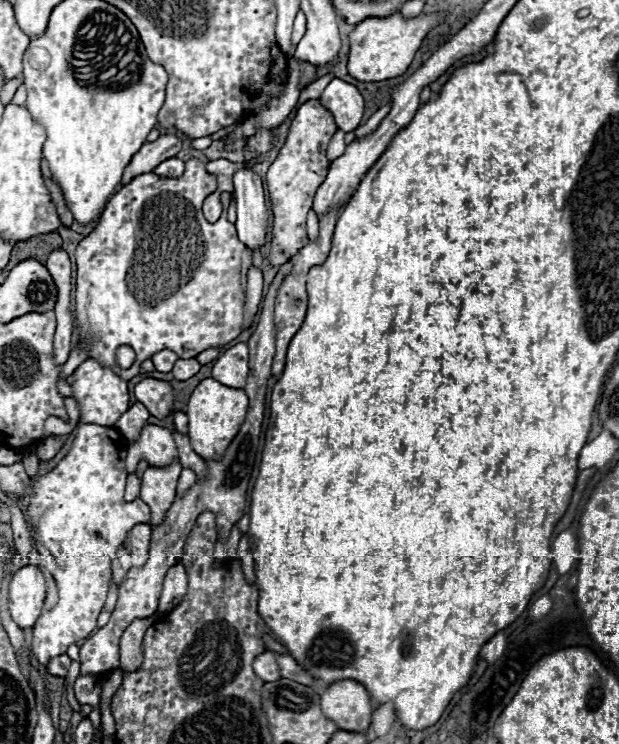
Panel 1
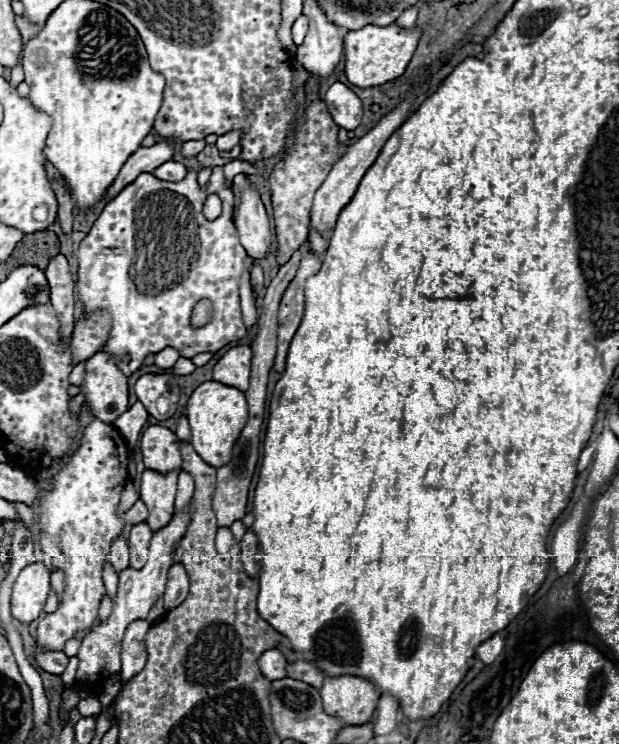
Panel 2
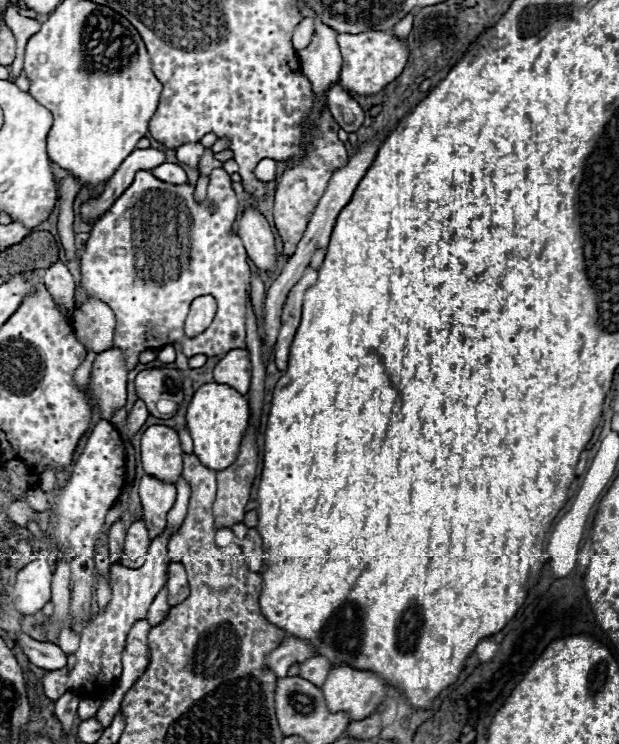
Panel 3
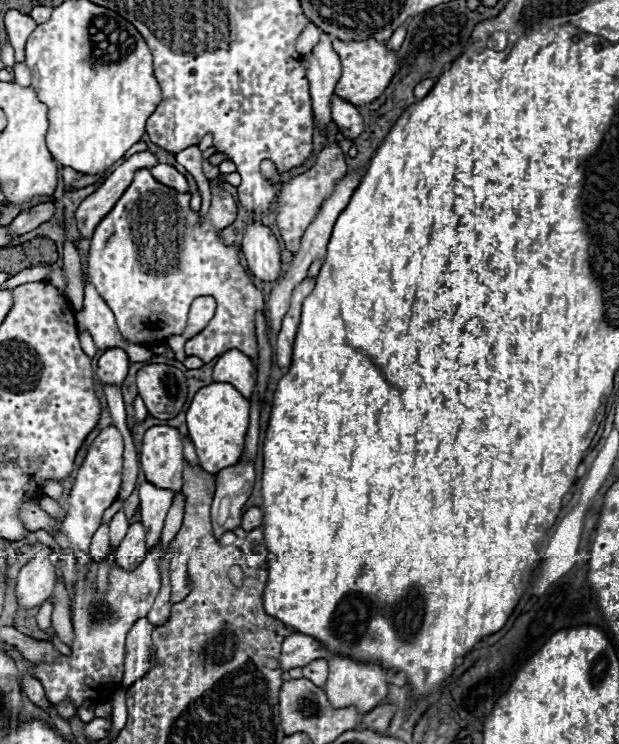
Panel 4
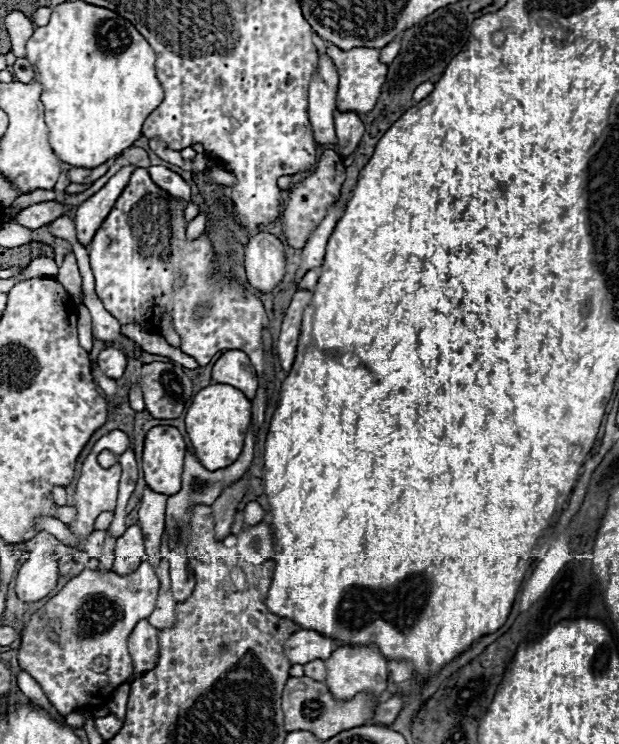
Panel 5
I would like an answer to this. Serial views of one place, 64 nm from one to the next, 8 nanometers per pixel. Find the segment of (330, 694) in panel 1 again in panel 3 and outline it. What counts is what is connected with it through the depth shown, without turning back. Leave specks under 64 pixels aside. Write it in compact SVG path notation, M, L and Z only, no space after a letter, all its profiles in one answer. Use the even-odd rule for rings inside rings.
M332 668L322 692L330 712L346 712L352 720L364 720L378 708L386 694L386 684L372 672Z

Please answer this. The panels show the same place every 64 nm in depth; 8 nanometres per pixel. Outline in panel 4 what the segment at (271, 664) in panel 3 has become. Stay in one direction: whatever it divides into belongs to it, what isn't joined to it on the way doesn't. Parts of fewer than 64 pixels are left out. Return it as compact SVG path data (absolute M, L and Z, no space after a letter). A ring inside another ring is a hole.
M292 634L282 642L282 650L280 650L280 668L282 672L288 672L290 668L296 666L306 666L312 660L318 658L328 658L326 648L322 648L318 644L318 640L314 640L312 636L302 636L302 634Z

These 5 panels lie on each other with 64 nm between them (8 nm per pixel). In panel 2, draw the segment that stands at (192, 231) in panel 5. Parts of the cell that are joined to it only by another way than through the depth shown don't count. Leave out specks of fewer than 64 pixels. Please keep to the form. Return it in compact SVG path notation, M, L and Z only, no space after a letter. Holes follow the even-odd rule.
M188 140L182 146L182 154L184 156L196 156L198 152L204 150L204 146L206 146L206 140Z

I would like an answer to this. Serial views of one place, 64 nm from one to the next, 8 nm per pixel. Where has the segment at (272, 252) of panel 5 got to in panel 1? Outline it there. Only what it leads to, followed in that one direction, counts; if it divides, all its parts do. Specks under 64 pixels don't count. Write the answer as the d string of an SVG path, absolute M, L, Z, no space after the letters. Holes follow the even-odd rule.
M240 168L234 172L234 198L238 206L238 238L252 250L260 248L266 238L268 212L263 182L252 168Z

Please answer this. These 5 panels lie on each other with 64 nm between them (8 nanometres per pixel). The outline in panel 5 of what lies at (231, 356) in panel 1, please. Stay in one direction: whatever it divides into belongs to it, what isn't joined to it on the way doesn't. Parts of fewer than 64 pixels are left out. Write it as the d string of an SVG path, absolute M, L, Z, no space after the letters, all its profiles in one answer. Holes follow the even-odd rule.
M240 350L224 352L212 368L212 380L218 384L230 384L244 392L246 398L254 398L258 388L258 376L250 358Z

